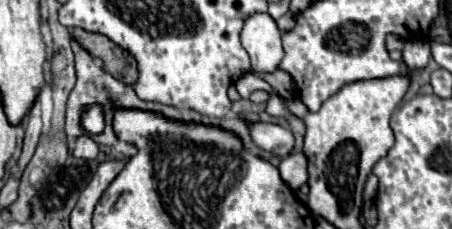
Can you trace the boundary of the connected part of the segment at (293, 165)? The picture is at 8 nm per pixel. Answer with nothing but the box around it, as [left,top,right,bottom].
[278,152,308,190]

